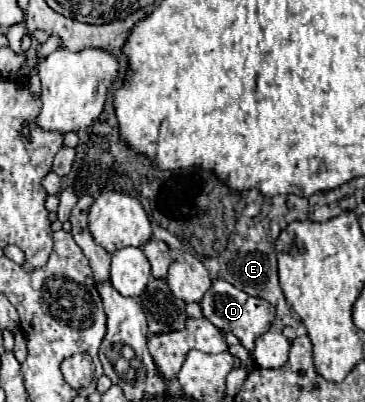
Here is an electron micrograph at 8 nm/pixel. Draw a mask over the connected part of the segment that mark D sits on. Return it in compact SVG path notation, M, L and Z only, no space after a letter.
M215 279L213 281L211 291L207 291L207 295L201 301L201 307L203 307L205 319L209 319L223 333L237 335L241 339L243 347L247 347L249 351L253 349L255 339L259 335L263 335L271 327L271 323L275 319L275 307L269 301L265 301L261 297L251 297L245 291L233 287L231 283L227 283L223 279Z

